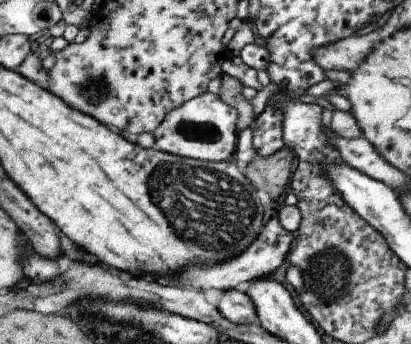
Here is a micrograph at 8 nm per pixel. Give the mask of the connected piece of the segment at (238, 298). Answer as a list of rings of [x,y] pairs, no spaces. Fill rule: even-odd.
[[[236,289],[223,291],[218,304],[219,312],[235,324],[255,324],[258,322],[253,301],[244,292]]]

